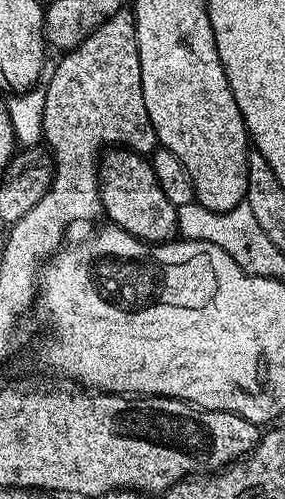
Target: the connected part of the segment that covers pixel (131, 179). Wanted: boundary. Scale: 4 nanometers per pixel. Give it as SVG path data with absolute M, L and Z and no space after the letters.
M123 150L112 154L106 162L102 159L97 163L98 197L103 214L108 215L111 224L129 235L145 241L165 242L177 230L177 208L164 196L149 160L134 151Z

